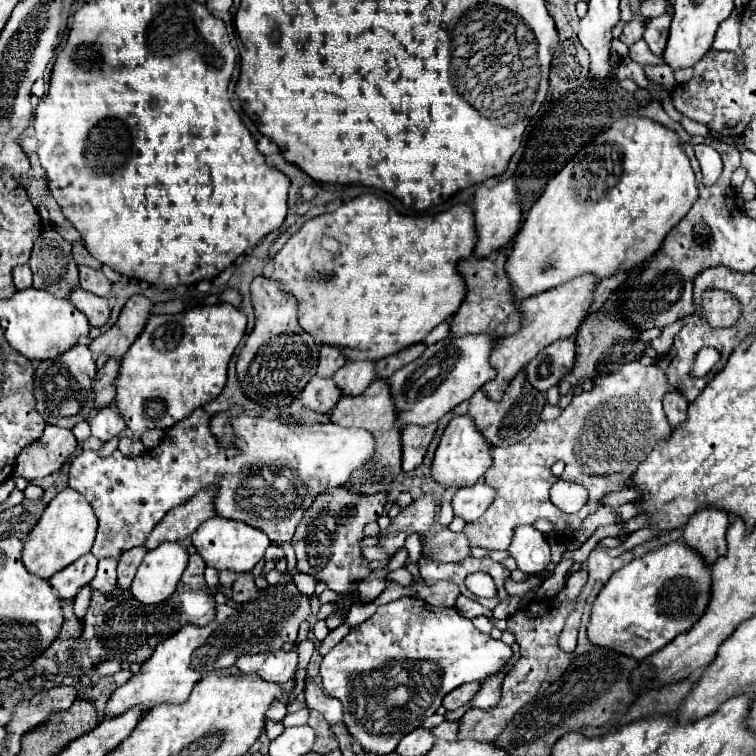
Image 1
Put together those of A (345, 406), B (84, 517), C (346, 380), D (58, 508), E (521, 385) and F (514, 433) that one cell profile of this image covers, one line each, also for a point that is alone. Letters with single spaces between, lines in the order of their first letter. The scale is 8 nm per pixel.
A
B D
C
E F

